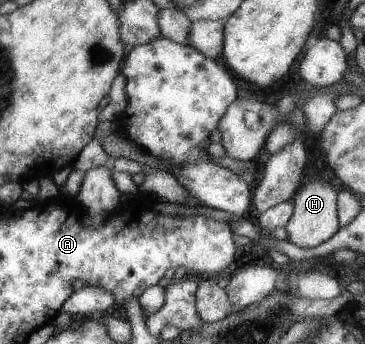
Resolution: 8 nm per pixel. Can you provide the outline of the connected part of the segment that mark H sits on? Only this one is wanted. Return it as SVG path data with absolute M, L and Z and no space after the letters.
M321 180L301 184L290 200L292 213L284 224L286 240L299 248L310 249L331 238L339 227L336 215L337 195L337 189Z

